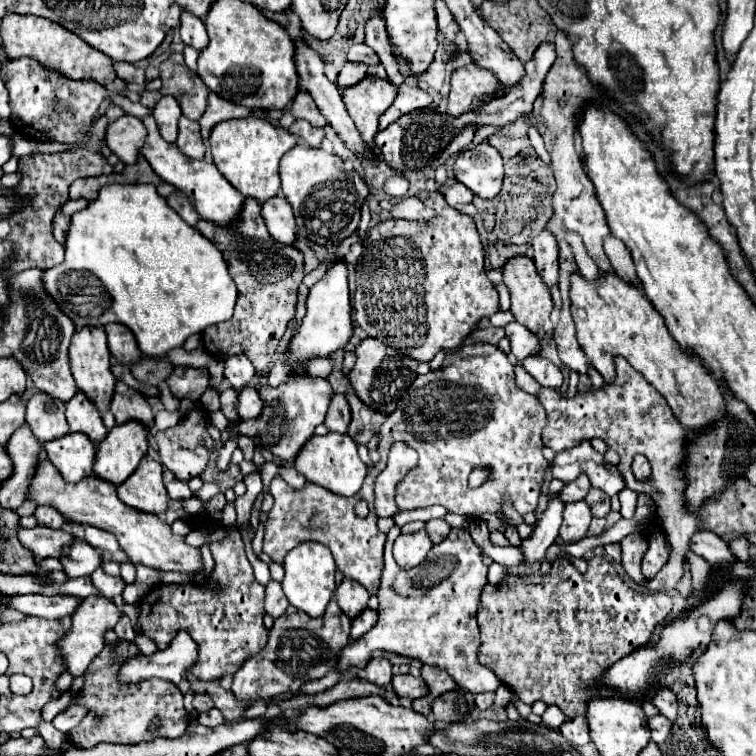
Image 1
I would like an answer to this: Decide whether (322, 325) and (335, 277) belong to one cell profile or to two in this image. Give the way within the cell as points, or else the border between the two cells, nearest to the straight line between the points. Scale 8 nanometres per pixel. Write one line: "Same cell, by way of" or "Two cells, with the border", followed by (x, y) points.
Same cell, by way of (328, 301)

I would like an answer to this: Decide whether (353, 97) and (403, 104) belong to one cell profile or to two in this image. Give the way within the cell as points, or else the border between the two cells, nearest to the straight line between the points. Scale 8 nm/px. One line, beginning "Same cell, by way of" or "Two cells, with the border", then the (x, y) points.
Two cells, with the border (379, 130), (379, 119), (394, 103), (397, 90)

